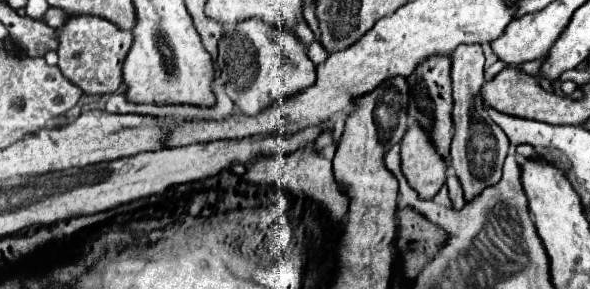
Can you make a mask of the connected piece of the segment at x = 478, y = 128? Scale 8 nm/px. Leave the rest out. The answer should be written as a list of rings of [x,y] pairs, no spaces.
[[[461,44],[451,56],[453,80],[453,140],[451,140],[451,166],[461,180],[465,198],[471,200],[483,188],[497,184],[501,178],[503,160],[509,150],[507,134],[491,120],[487,106],[479,102],[479,86],[483,86],[483,50],[477,44]]]

